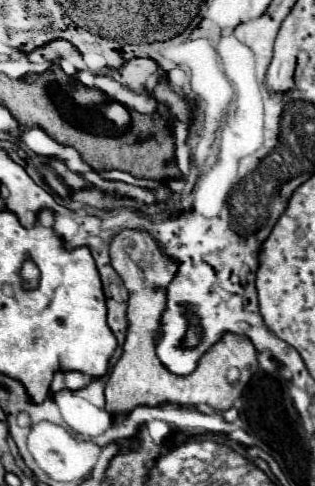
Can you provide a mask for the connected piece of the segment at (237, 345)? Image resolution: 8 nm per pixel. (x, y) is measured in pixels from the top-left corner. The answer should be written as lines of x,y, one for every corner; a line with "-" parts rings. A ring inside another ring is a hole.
123,230
119,232
111,246
111,264
117,274
123,278
129,290
129,330
127,340
123,346
123,356
115,364
113,372
107,378
105,386
105,410
113,416
129,414
137,406
163,406
163,404
177,404
187,408
197,408
201,404
213,410
229,410
235,400
241,396
241,386
249,382
249,378
257,372
257,350
245,336
225,334
221,342
217,342
201,360
193,374
179,378
167,372
159,358
155,356
155,334
161,322
161,312
165,310
165,288
171,282
177,266
171,264
163,252
159,250
157,242
141,230
-
237,370
237,376
229,372

